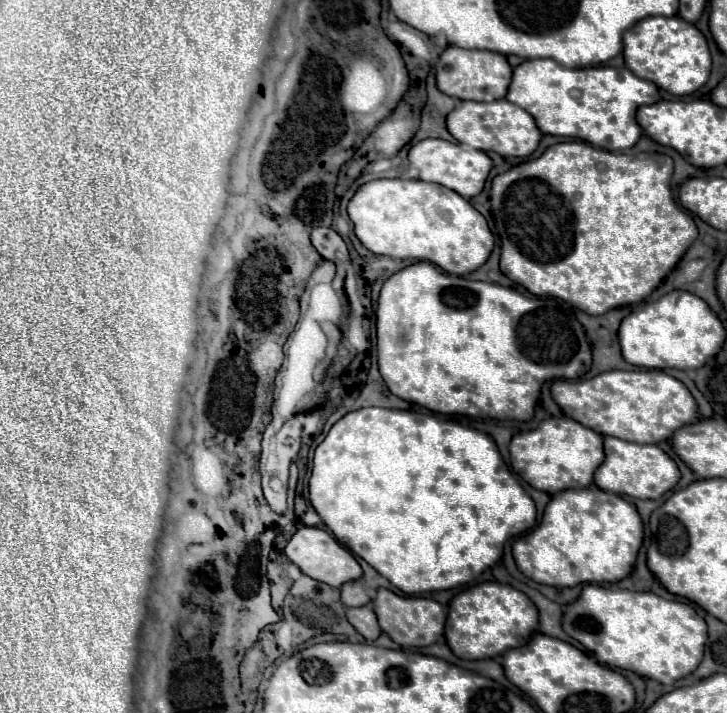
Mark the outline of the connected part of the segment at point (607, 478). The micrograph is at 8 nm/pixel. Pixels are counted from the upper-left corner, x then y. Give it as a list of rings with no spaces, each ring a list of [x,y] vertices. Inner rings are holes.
[[[605,436],[605,462],[595,472],[595,484],[601,490],[627,494],[633,498],[661,498],[681,478],[675,460],[655,444],[633,444],[615,436]]]

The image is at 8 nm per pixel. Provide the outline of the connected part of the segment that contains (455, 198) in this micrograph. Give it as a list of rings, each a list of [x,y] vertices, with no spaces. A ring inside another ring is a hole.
[[[423,180],[367,182],[351,198],[347,214],[357,238],[373,254],[427,260],[455,276],[465,276],[483,266],[495,246],[495,238],[481,212],[457,192]]]

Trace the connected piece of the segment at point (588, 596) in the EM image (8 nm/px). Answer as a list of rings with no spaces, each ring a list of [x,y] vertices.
[[[587,584],[581,592],[581,598],[565,606],[563,630],[589,648],[601,664],[631,670],[661,684],[675,684],[679,678],[691,674],[703,660],[707,640],[707,624],[691,604],[665,600],[653,592],[631,592],[599,584]]]

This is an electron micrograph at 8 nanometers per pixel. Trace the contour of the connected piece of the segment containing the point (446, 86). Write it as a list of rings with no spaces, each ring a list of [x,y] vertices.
[[[449,46],[441,54],[435,66],[437,88],[441,92],[461,100],[477,100],[477,102],[493,102],[493,100],[505,98],[511,84],[511,74],[513,74],[513,68],[509,66],[503,54],[489,52],[489,50],[465,50],[459,46]]]

